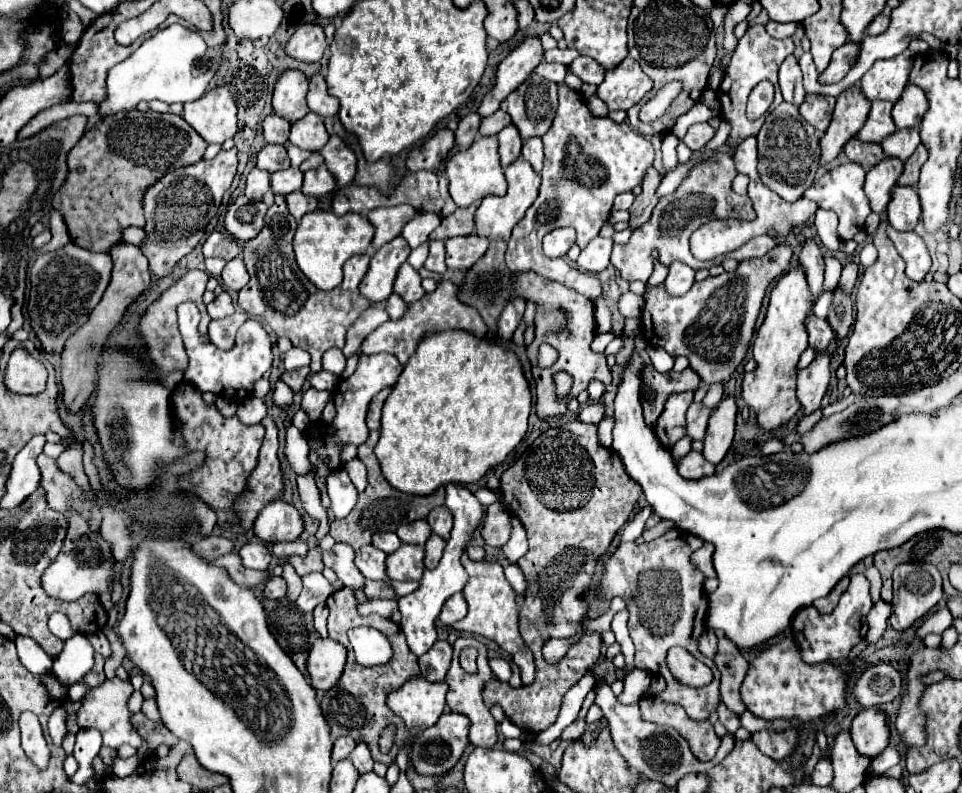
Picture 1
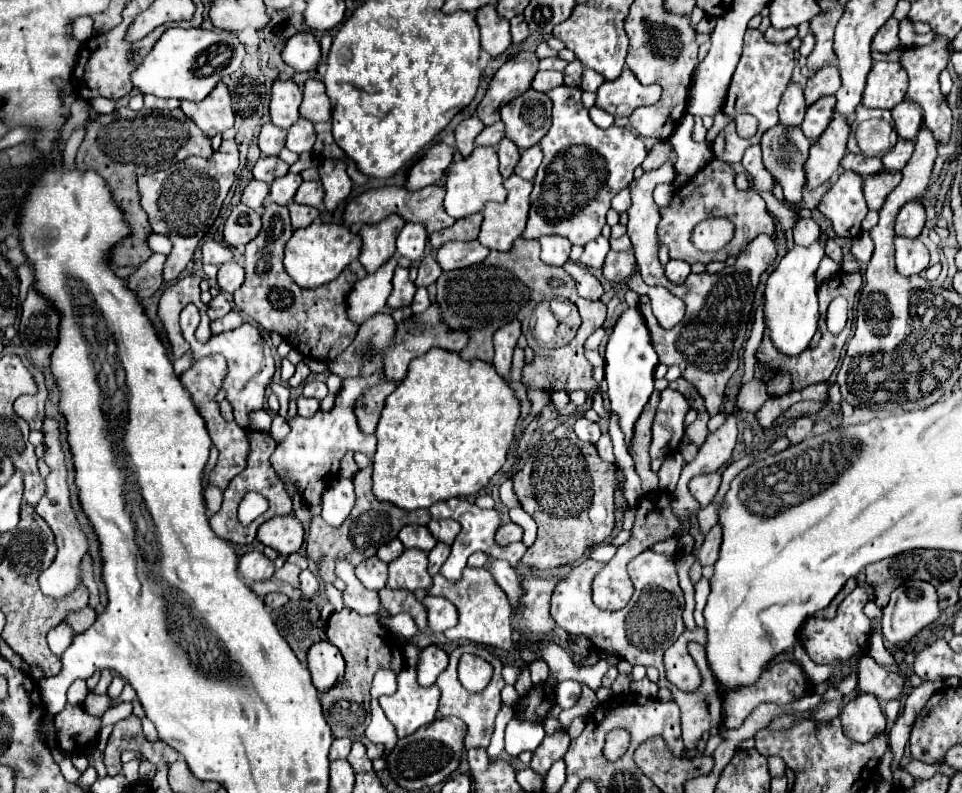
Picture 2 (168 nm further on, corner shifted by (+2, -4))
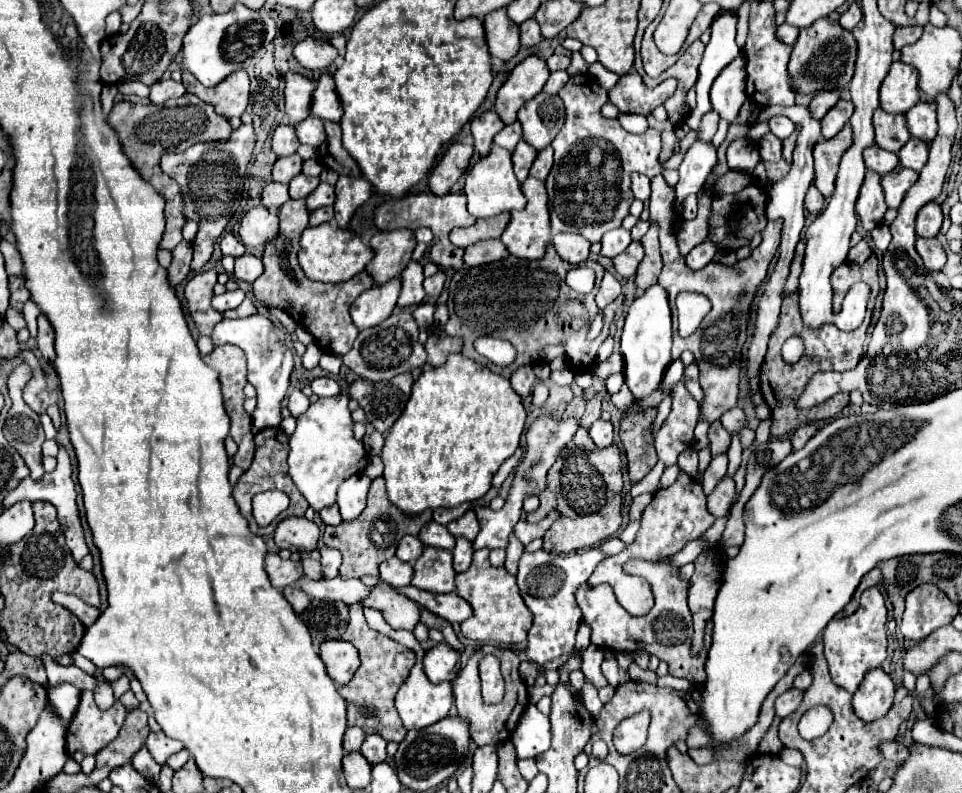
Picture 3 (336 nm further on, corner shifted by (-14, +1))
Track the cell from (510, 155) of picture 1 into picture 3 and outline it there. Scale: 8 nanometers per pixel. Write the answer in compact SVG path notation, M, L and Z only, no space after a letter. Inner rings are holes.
M524 140L518 142L516 150L512 152L512 164L514 164L514 172L516 172L518 182L524 182L528 178L528 170L532 166L536 154L538 152L528 142L524 142Z

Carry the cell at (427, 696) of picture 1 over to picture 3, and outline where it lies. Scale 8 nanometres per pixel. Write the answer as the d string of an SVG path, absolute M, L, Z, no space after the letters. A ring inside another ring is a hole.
M418 658L410 670L410 676L396 694L396 710L406 730L426 728L448 716L452 706L450 682L432 684L426 674L422 660Z

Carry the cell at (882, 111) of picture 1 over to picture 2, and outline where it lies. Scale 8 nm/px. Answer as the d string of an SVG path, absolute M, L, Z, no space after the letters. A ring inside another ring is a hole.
M856 107L856 117L854 117L854 121L852 121L852 131L856 129L856 125L860 123L860 121L864 121L864 119L870 119L870 117L882 117L882 119L886 119L888 123L892 123L892 117L890 117L890 111L882 111L882 109L866 109L866 107Z

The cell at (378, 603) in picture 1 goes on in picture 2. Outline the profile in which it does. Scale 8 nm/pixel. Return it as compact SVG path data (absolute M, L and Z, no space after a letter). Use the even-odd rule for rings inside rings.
M394 615L392 619L384 619L384 625L394 631L394 633L400 633L406 641L408 639L416 639L418 635L418 627L414 625L414 621L410 619L410 615Z

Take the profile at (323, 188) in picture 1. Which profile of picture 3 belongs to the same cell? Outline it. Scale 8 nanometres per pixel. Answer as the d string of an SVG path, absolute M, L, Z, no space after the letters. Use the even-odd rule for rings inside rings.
M320 182L318 188L306 198L306 204L308 204L308 210L316 210L316 208L322 208L322 206L328 206L328 204L334 204L334 186L328 186L326 182Z

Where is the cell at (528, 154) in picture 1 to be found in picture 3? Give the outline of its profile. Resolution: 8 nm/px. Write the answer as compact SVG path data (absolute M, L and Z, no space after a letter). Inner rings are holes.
M552 146L540 150L538 156L536 156L536 160L534 160L534 164L532 164L532 168L530 168L530 176L538 178L538 180L546 180L548 172L550 172L550 168L554 164L553 156L554 150Z

